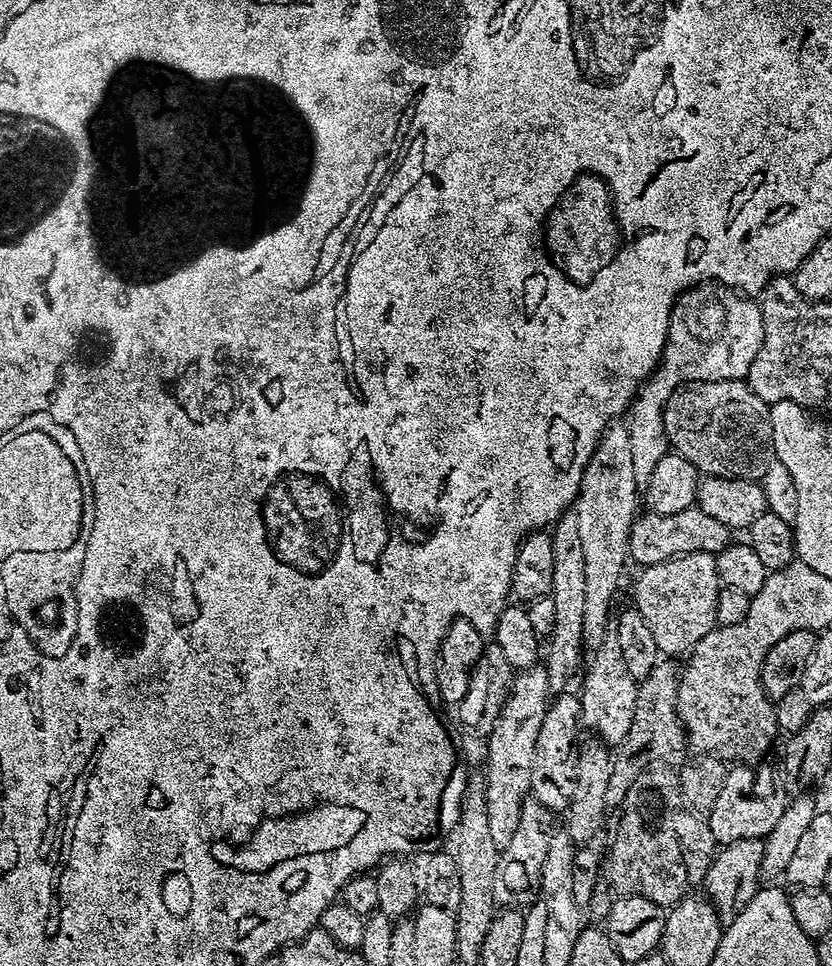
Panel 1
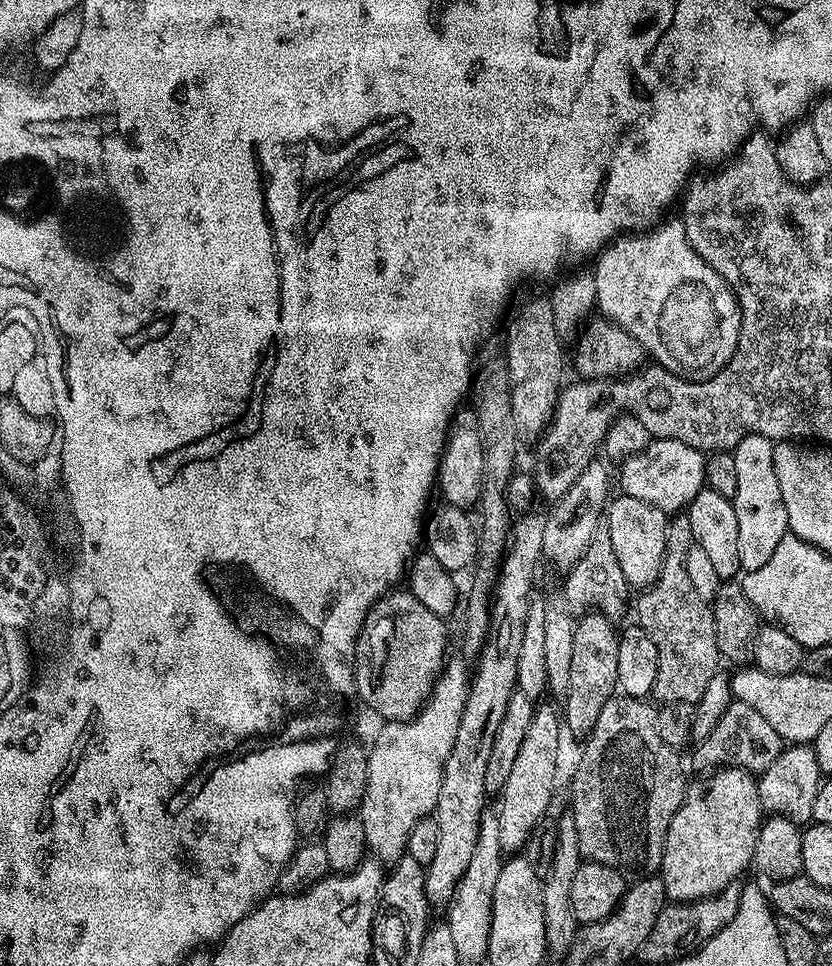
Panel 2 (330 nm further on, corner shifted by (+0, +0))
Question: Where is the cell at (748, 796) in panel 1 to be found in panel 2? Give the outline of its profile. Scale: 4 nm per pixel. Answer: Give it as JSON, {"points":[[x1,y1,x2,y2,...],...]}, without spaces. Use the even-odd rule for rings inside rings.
{"points":[[734,702,728,707,726,714,718,718,718,726,714,726,714,730,710,730,710,734,706,734,706,738,695,747,696,753,692,760,698,767,704,768,700,770,742,768,745,772,759,774,765,772,770,762,774,762,774,758,778,758,778,754,784,751,786,742,780,737,778,730,774,730,774,726,770,726,770,722,766,722,766,718,758,714,758,710]]}

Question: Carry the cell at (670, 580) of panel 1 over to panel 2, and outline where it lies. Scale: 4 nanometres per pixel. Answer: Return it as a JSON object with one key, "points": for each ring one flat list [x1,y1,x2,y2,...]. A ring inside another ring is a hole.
{"points":[[623,494,617,497,606,508,606,539,614,550,614,558,618,558,618,566,622,566,622,574,626,574,628,585,643,590,660,573,666,550,669,517,662,510,650,506,650,502,642,502,642,498,630,498]]}

